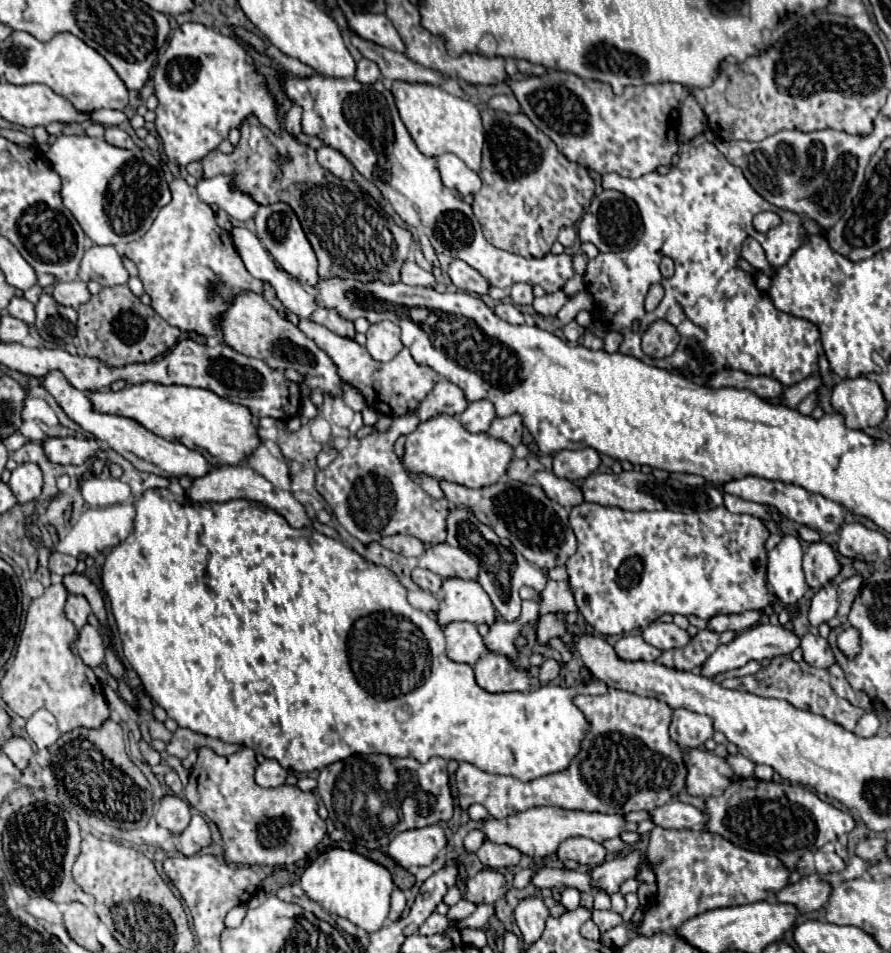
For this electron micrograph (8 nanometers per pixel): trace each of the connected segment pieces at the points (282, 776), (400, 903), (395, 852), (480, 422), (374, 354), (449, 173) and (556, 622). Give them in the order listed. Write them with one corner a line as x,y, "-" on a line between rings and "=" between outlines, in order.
265,760
263,764
257,766
257,772
255,772
255,782
263,788
275,788
275,786
281,786
285,784
287,780
287,770
281,768
275,760
=
393,888
393,894
391,894
391,912
389,912
389,922
395,922
401,918
405,910
405,894
399,890
399,888
=
439,824
407,830
401,832
387,848
387,854
405,870
429,866
439,850
443,850
447,844
447,838
443,834
443,828
=
489,400
471,402
469,408
457,418
469,432
487,432
491,422
495,420
495,408
493,404
489,404
=
387,320
379,322
379,324
371,324
367,330
367,346
365,348
373,360
389,362
403,348
403,344
399,340
399,328
=
441,154
437,158
437,168
441,172
441,180
447,188
459,190
465,194
477,194
481,190
481,178
477,172
469,170
463,160
459,160
455,154
=
557,614
541,616
539,624
537,624
537,640
539,640
539,644
547,644
547,640
553,638
553,636
559,636
563,642
573,640
573,636
569,636
567,626
565,626
561,616
557,616

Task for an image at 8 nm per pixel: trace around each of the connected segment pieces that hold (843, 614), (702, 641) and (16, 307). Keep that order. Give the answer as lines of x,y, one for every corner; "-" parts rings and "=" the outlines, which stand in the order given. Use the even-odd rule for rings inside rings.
859,574
847,578
847,580
843,580
839,584
839,588
837,588
837,594
839,594
839,610
837,610
837,616
841,620
847,620
847,614
851,610
851,604
859,596
861,586
863,586
863,578
=
701,630
697,636
683,648
665,650
655,662
667,668
675,668
681,672
691,672
693,668
701,666
721,644
729,644
737,634
735,632
711,632
=
13,298
13,300
9,302
7,312
9,312
11,316
23,320
23,322
29,324
29,326
35,324
35,308
33,308
33,304
31,304
29,300
25,300
25,298

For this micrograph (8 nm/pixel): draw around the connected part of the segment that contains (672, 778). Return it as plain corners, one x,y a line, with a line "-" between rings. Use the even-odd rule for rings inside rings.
609,688
605,694
599,696
575,696
573,702
591,722
591,730
587,732
581,744
581,752
573,758
571,766
565,772
521,782
513,776
489,774
469,762
461,762
455,774
461,808
467,810
471,804
479,802
487,808
487,812
493,818
505,818
533,806
557,806
565,810
601,812
601,814
621,814
621,812
629,814
633,810
653,810
655,806
663,806
685,788
683,752
667,734
673,710
665,702
657,698
643,698
617,688

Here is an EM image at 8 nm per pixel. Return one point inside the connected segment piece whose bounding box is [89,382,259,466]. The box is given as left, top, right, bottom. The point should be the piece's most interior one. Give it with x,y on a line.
223,432

